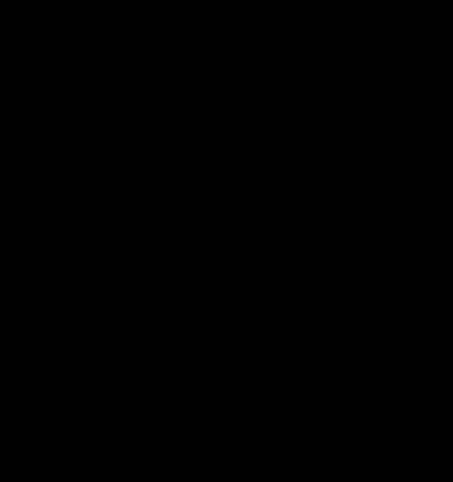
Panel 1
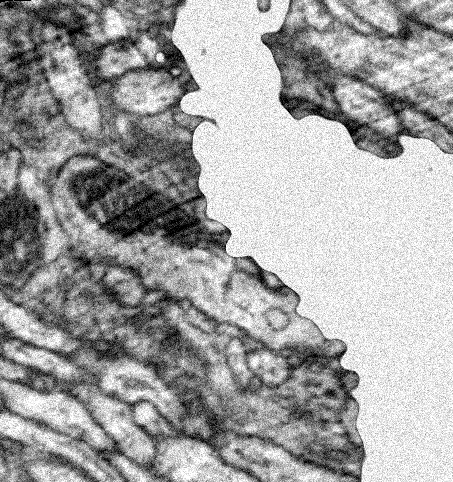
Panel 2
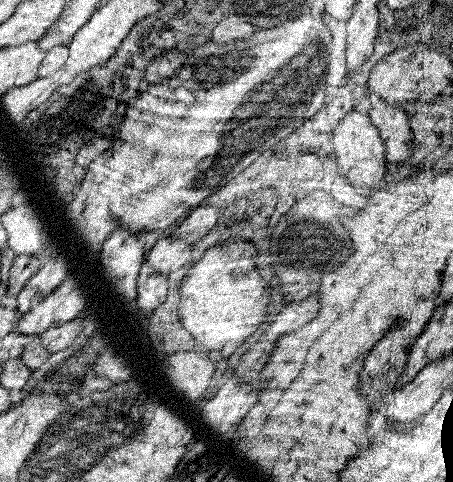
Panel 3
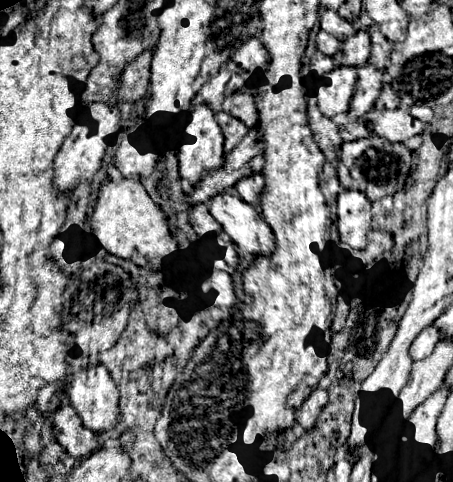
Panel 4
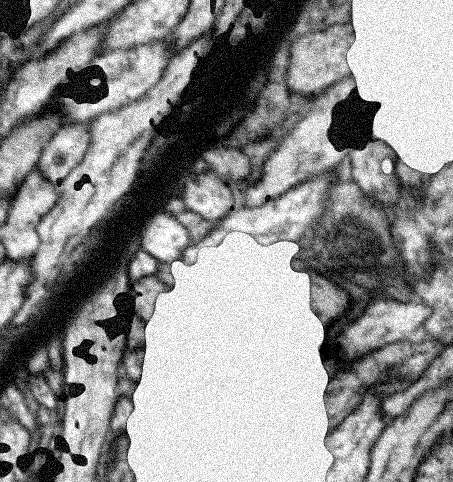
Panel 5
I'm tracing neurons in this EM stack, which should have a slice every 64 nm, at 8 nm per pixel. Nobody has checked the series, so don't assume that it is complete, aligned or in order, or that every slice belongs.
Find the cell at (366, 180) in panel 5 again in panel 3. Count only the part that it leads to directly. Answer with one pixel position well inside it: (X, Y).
(358, 145)

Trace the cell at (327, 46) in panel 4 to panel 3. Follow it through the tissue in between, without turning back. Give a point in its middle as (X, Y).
(35, 356)

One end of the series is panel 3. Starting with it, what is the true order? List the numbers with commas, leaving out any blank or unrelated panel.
3, 4, 2, 5

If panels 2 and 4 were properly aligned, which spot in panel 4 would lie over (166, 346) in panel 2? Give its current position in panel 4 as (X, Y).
(366, 341)

